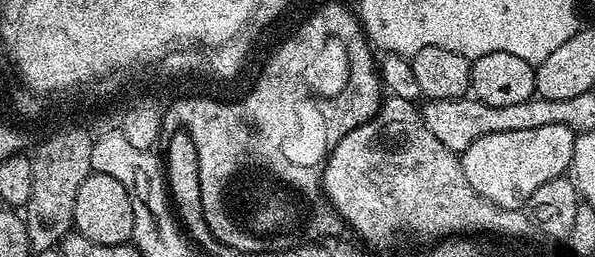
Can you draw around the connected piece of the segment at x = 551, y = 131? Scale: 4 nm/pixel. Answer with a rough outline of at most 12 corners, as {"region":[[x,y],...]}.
{"region":[[563,125],[484,135],[460,158],[479,197],[521,210],[571,168]]}

